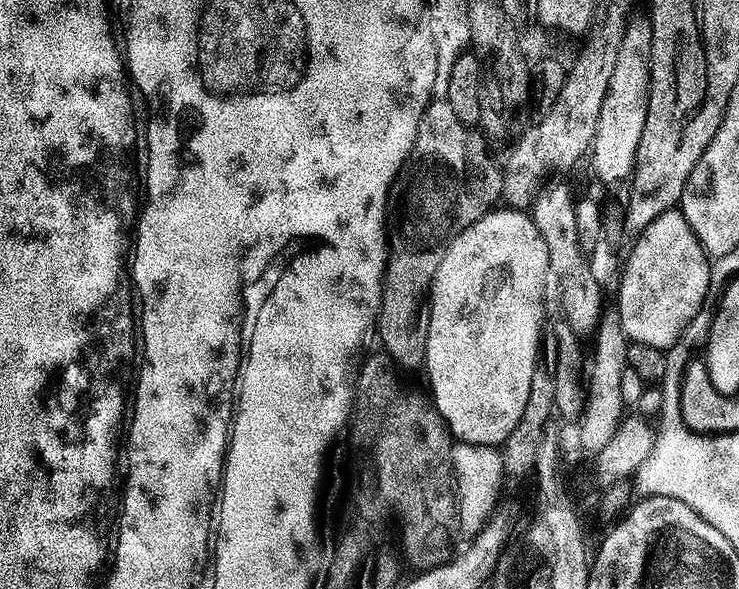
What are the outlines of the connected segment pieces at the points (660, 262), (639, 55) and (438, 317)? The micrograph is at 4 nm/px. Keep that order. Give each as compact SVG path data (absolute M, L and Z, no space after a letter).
M676 206L654 218L628 250L618 293L622 330L631 343L671 350L699 314L712 288L710 257Z
M633 15L624 26L624 37L614 58L610 84L606 86L606 98L602 98L596 137L590 145L592 168L600 180L627 181L631 177L638 150L638 138L642 138L642 126L646 126L648 88L652 85L648 66L652 63L653 51L654 37L651 19L647 15L636 17Z
M489 210L481 220L474 222L462 234L450 242L446 254L442 258L442 266L438 266L438 274L432 279L430 289L430 307L427 309L428 337L424 351L423 367L428 368L428 384L432 387L430 399L440 412L441 418L448 423L448 430L457 441L466 444L503 445L504 439L518 426L518 418L522 418L522 409L526 406L526 398L530 398L530 378L534 378L534 370L540 355L540 341L545 331L544 325L544 291L550 288L548 270L548 251L546 242L542 242L542 234L538 234L538 226L532 221L531 215L514 210L496 212Z

